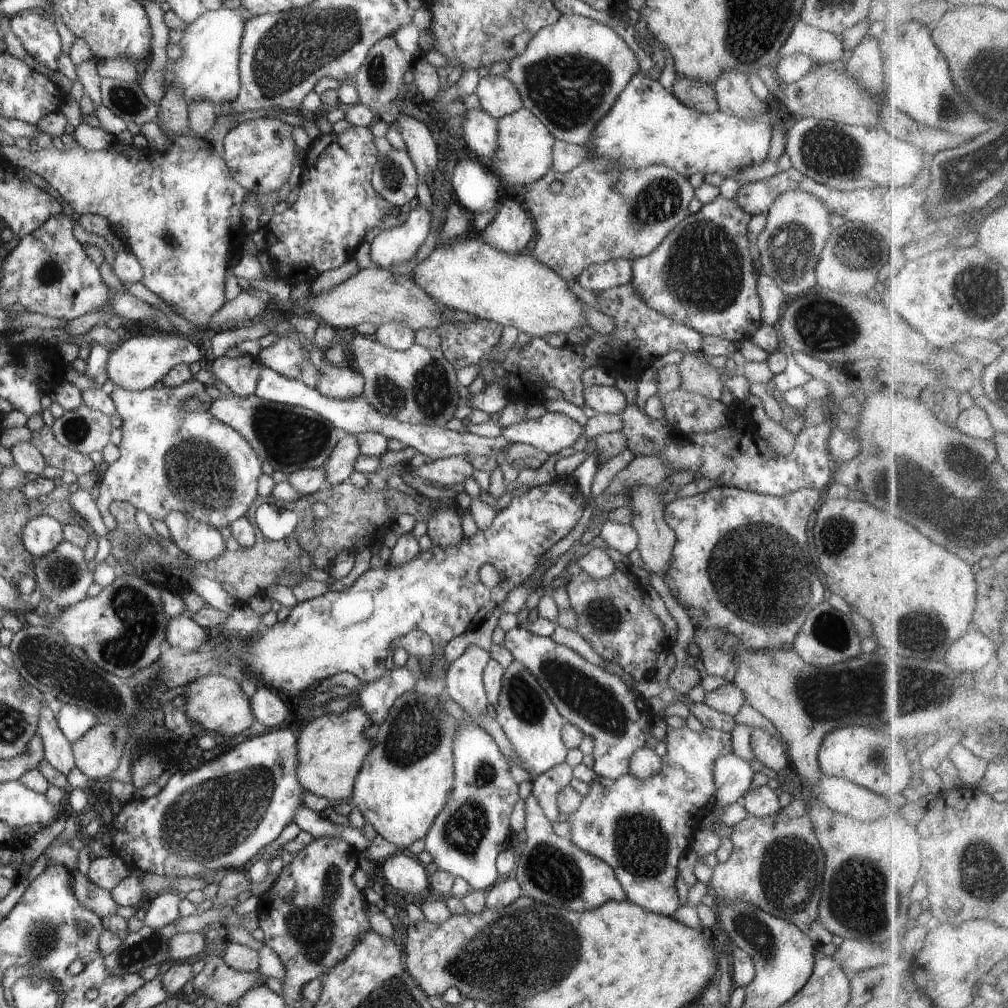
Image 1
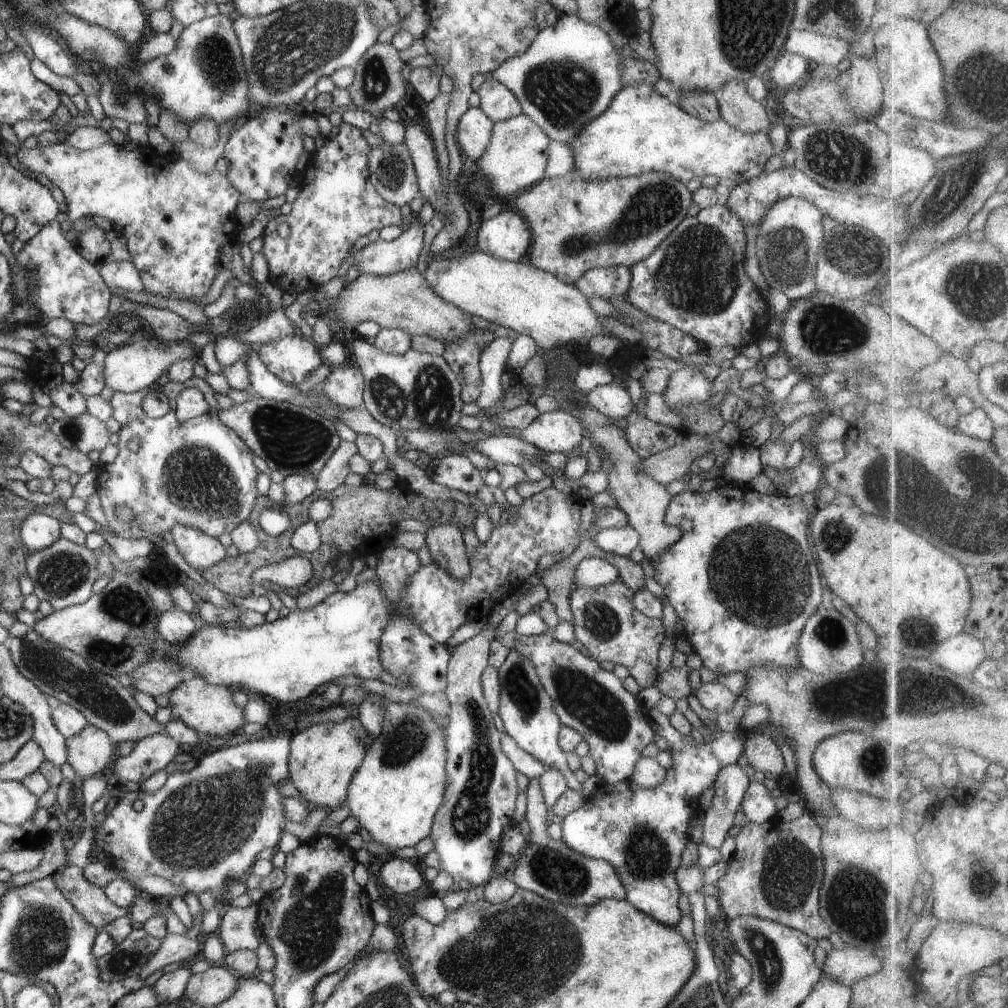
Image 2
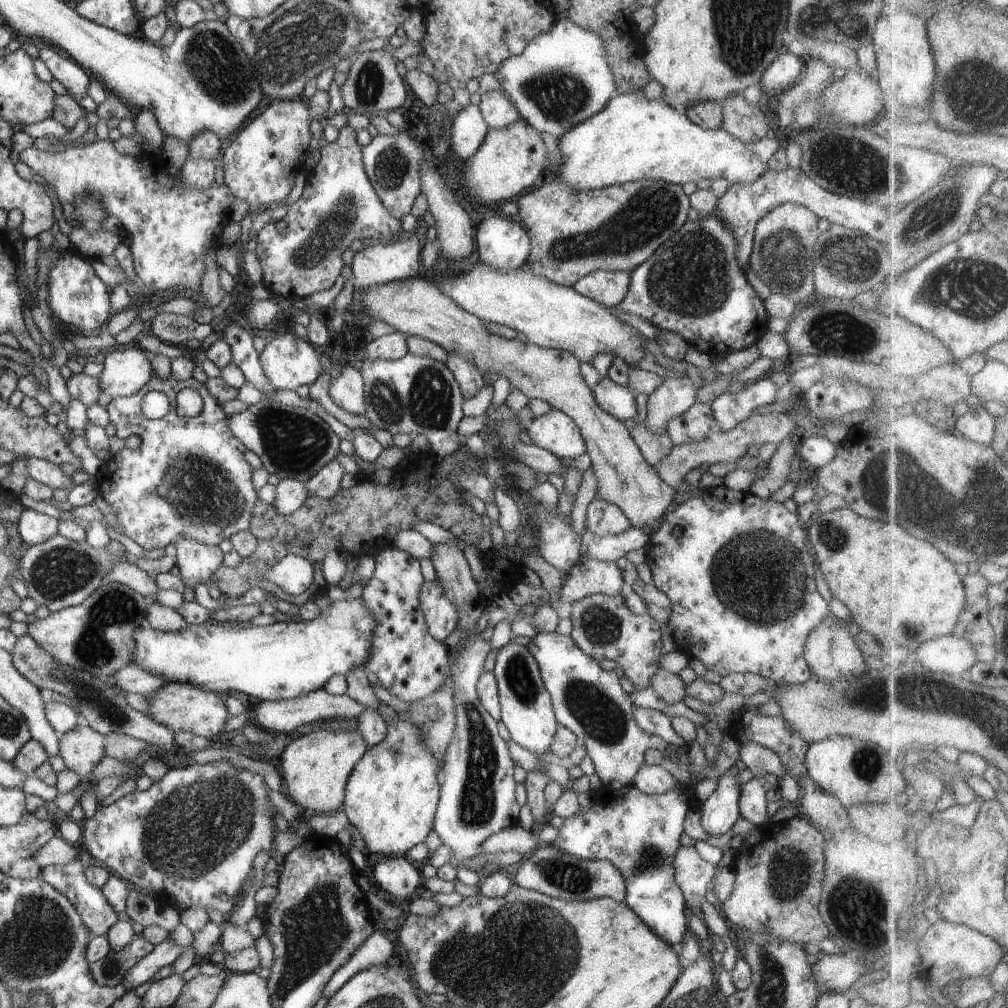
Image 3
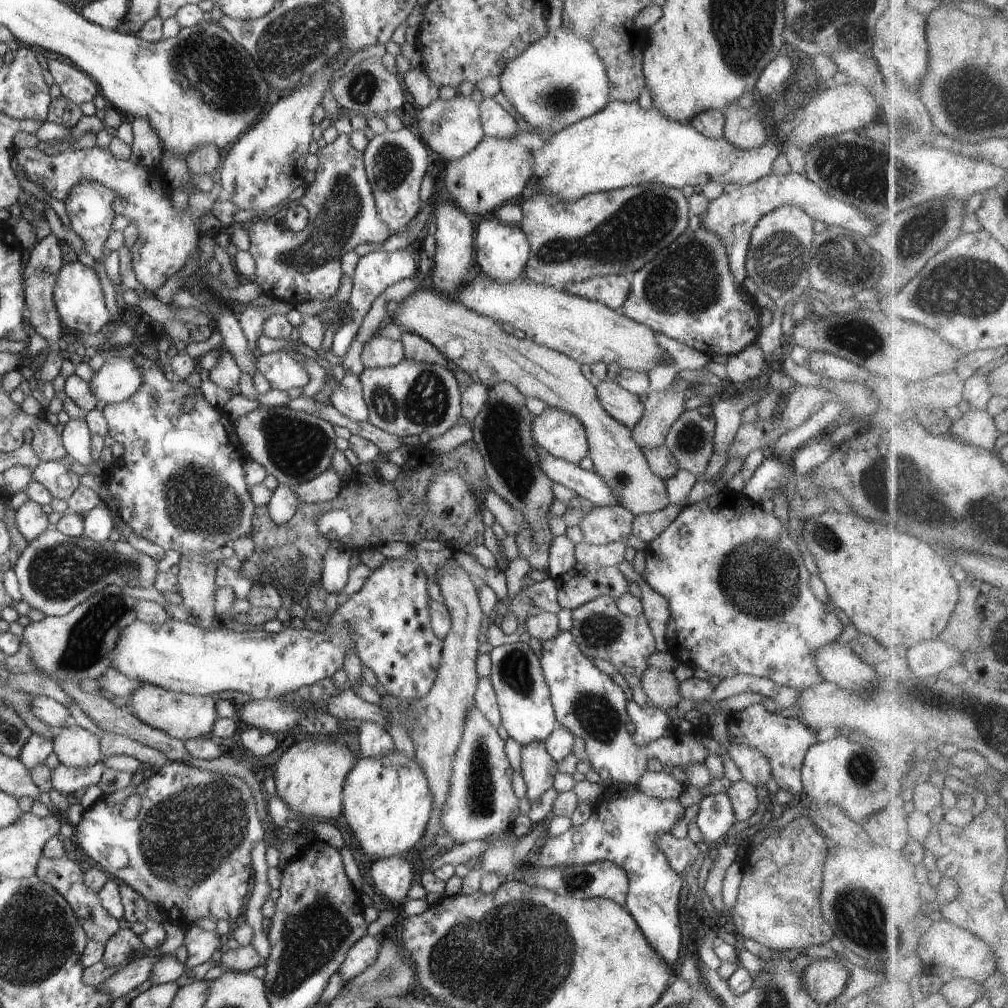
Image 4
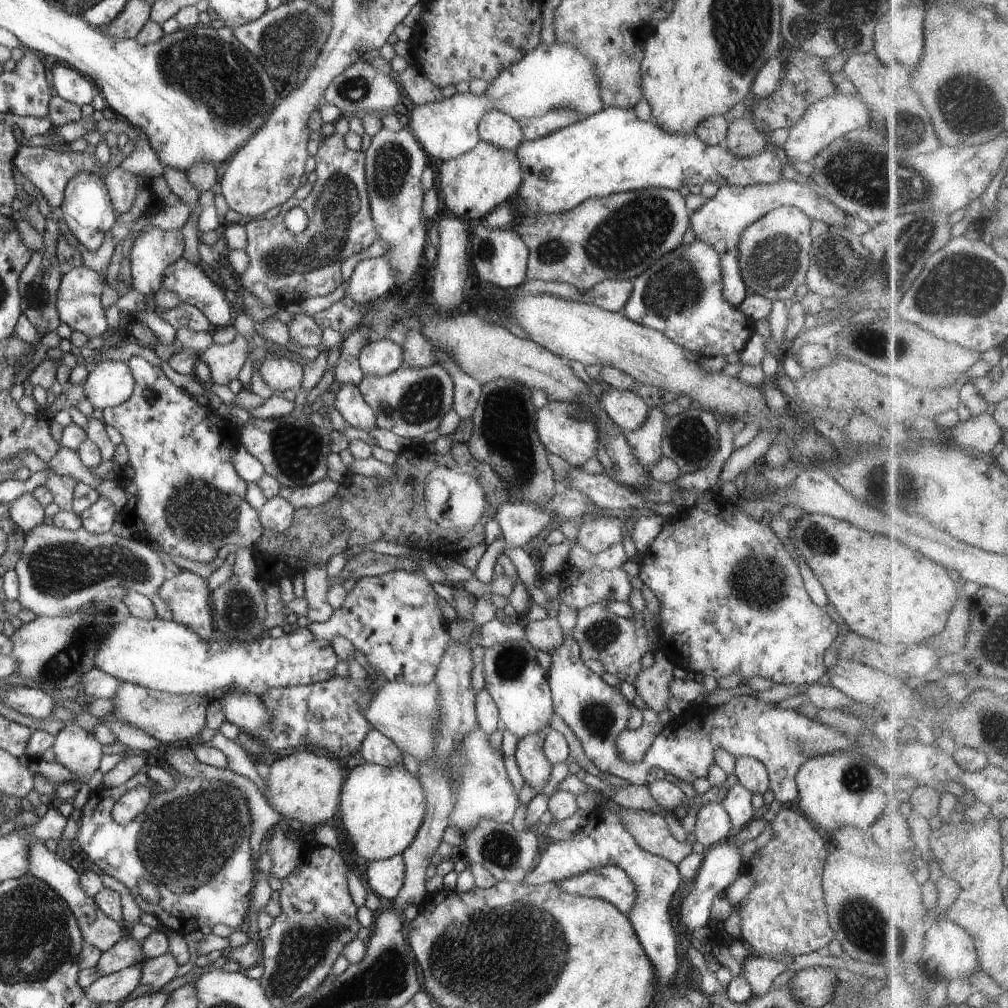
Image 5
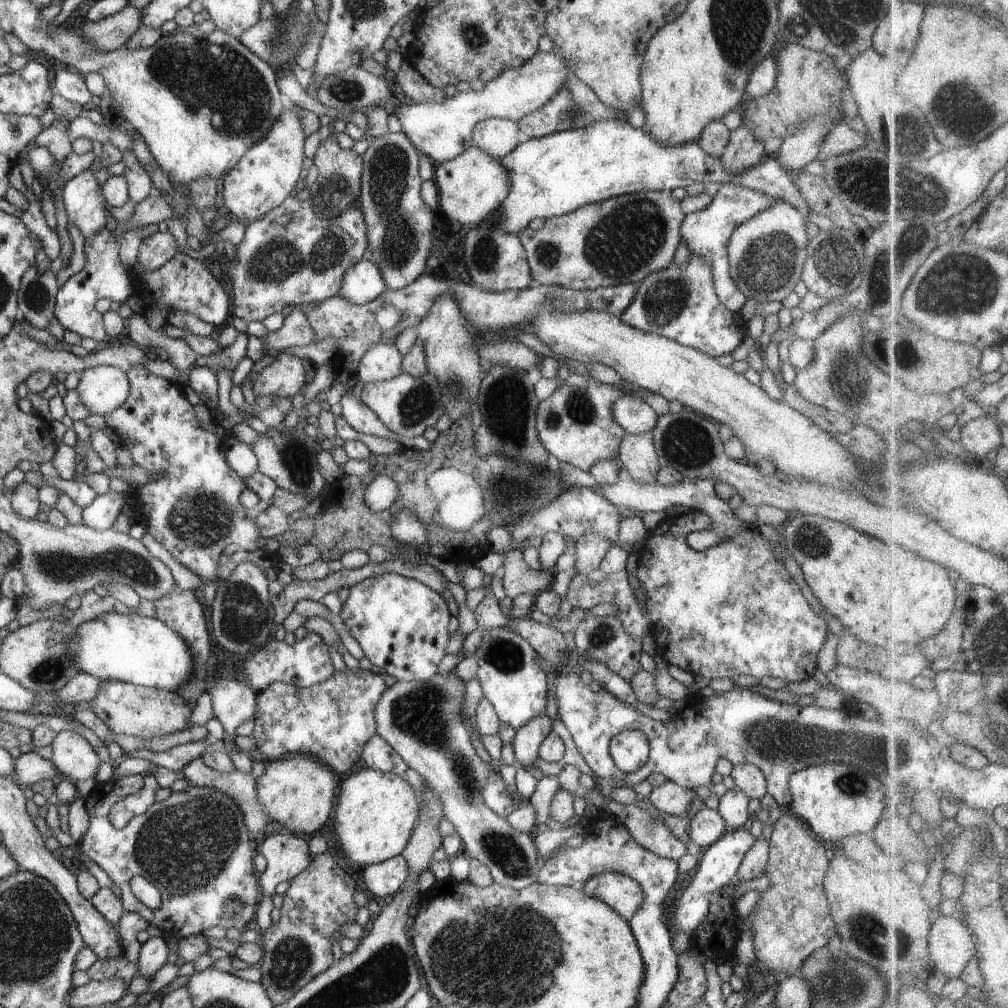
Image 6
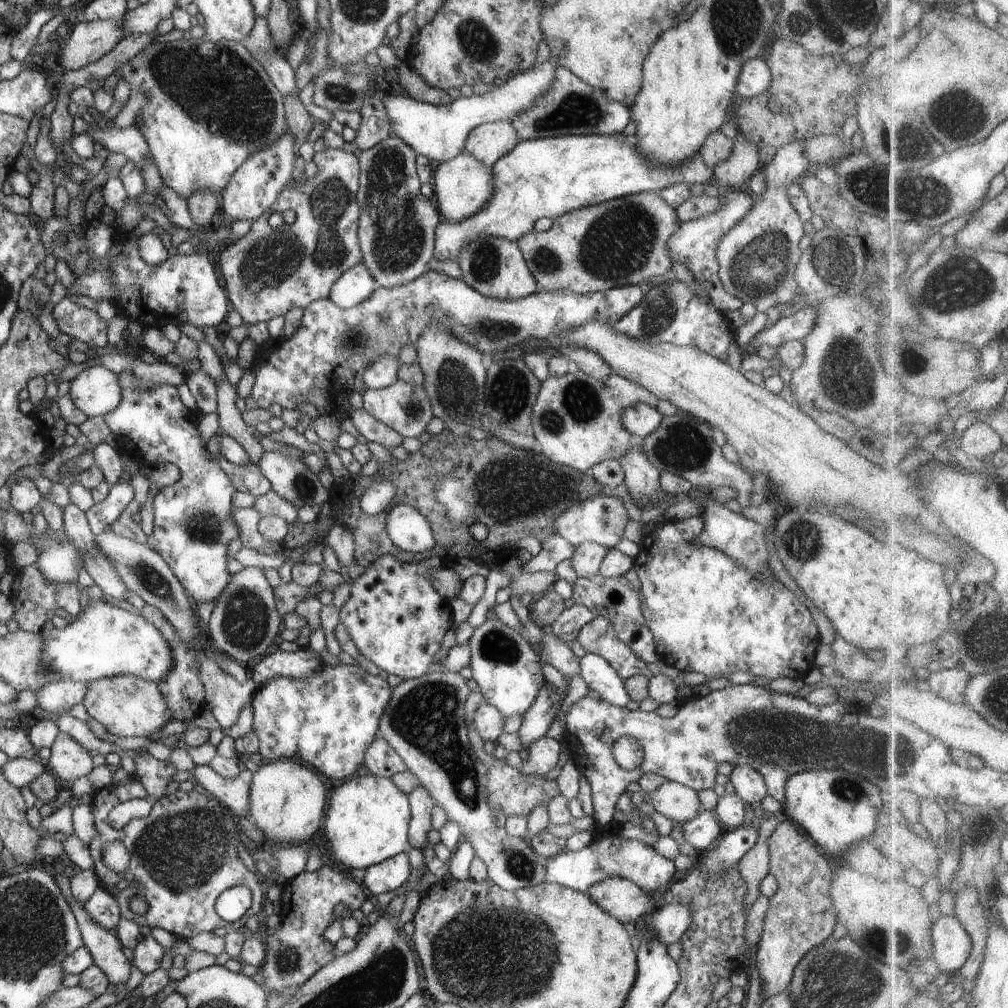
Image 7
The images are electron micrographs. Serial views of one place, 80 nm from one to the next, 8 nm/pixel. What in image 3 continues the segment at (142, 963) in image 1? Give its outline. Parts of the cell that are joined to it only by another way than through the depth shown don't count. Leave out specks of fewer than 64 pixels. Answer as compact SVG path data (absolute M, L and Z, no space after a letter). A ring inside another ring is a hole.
M135 934L131 944L119 953L110 952L102 960L89 963L92 978L100 986L115 987L122 982L124 975L154 947L141 934Z

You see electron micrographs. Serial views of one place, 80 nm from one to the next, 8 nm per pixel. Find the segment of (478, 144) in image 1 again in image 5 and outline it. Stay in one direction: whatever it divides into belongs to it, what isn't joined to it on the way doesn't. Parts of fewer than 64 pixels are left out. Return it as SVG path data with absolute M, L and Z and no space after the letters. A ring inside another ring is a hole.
M556 41L551 46L538 45L520 62L501 70L480 96L456 92L441 101L416 105L413 110L406 111L406 115L409 129L425 153L444 162L476 146L479 141L477 126L486 113L500 111L519 121L524 117L539 117L552 107L565 106L574 107L585 118L605 107L600 98L595 63L573 45L561 45Z

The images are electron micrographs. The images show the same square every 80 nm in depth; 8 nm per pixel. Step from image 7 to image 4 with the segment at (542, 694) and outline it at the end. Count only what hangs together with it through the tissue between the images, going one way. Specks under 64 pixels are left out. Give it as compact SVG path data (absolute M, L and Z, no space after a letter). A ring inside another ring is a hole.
M533 742L521 748L520 772L527 786L526 795L533 803L553 786L558 763L549 755L546 744Z

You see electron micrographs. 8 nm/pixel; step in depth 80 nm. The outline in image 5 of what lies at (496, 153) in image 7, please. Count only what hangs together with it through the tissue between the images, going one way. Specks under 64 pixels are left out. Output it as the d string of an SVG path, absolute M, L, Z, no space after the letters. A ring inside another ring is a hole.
M500 111L486 113L477 126L480 141L509 151L515 151L524 142L519 122Z

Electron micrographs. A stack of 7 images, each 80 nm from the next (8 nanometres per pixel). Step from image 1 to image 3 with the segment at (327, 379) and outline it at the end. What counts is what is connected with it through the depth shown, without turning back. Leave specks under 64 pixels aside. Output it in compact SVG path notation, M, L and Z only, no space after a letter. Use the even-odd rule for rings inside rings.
M349 364L343 365L340 376L329 386L329 395L342 410L355 415L366 414L362 373Z

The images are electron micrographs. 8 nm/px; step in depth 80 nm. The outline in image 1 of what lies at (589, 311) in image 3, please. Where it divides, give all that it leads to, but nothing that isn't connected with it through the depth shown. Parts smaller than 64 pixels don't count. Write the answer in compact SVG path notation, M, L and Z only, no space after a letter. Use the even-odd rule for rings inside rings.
M471 232L466 242L460 244L437 244L423 262L415 266L416 282L436 302L447 309L466 311L479 319L494 321L504 326L514 326L517 331L528 334L529 338L543 339L546 334L568 334L572 328L587 324L582 301L568 287L566 280L550 267L540 264L529 252L511 255L488 246L480 237Z

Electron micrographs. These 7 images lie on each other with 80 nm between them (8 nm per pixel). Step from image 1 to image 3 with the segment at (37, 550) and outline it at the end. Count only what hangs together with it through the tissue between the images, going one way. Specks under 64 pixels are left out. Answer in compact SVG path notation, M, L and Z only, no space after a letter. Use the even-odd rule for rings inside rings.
M24 509L18 522L18 536L27 546L40 544L58 534L59 521L36 510Z

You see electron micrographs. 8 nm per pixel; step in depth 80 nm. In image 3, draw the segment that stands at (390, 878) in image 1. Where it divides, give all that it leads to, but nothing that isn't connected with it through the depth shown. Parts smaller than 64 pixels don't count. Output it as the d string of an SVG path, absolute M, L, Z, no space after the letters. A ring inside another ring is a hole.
M407 856L388 857L376 863L372 874L378 886L394 898L411 898L422 883L420 872Z

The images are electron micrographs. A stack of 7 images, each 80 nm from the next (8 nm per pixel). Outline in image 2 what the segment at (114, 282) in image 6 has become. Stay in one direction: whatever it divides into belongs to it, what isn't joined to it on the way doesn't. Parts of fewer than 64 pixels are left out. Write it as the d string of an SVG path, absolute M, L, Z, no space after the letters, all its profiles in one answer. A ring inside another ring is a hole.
M54 220L16 251L17 261L26 274L28 302L32 304L27 269L32 269L38 279L33 301L42 311L43 319L66 319L71 323L82 322L92 326L108 316L111 288L99 273L99 265L88 262L78 252L76 243L69 242L64 236L60 223Z

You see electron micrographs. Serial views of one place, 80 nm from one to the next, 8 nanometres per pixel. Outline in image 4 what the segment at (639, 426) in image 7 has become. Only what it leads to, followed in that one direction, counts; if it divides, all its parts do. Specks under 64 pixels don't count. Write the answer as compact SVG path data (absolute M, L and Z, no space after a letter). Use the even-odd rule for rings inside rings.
M605 379L595 386L598 398L612 418L632 430L644 414L643 401L619 384Z

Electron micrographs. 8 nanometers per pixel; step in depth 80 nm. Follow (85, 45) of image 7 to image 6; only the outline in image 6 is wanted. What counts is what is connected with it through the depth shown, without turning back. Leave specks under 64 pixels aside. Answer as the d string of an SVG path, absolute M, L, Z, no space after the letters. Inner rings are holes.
M128 4L112 16L96 22L85 21L80 30L100 51L113 51L122 47L141 26L141 10Z

